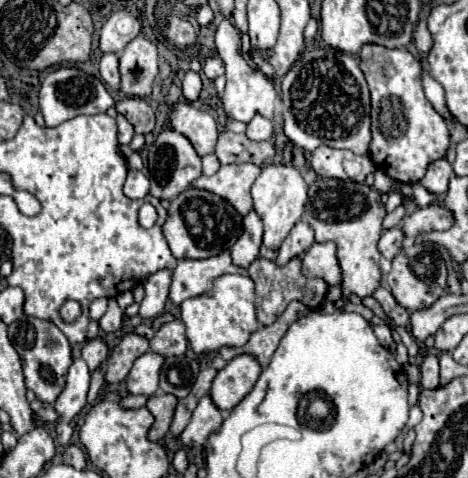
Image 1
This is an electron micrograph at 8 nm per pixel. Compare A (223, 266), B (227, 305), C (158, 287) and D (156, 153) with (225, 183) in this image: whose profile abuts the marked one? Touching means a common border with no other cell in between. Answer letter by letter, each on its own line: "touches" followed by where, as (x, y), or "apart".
A: apart
B: apart
C: apart
D: touches (195, 179)

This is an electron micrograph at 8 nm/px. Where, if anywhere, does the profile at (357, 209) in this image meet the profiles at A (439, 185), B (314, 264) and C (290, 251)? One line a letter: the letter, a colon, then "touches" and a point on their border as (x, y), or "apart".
A: apart
B: touches (336, 256)
C: touches (310, 226)

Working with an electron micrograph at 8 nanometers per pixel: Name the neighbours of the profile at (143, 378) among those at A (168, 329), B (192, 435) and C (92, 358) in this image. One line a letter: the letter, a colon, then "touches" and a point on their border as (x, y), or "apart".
A: touches (157, 353)
B: apart
C: apart

